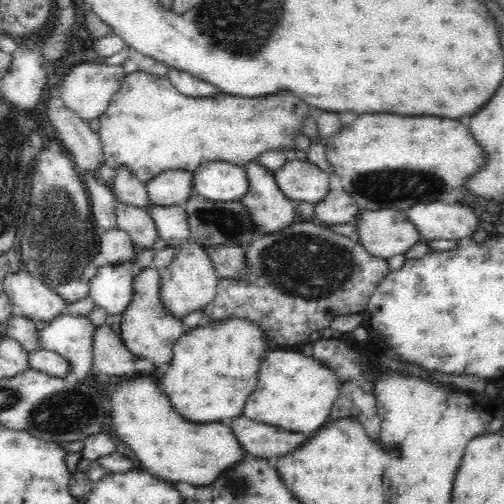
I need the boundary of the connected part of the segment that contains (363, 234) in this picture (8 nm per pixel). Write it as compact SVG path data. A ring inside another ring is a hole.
M382 208L382 210L360 210L357 220L359 239L358 242L364 246L372 256L388 259L396 254L405 254L416 244L421 242L418 229L412 221L408 221L405 211Z

